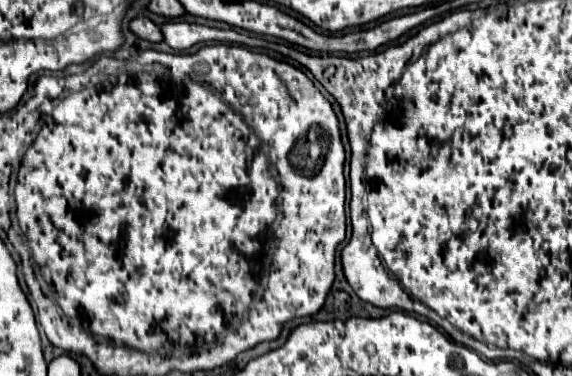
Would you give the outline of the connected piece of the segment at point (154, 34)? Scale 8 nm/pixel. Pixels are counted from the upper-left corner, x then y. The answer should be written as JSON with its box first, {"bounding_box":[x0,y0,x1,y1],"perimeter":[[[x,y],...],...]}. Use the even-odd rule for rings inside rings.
{"bounding_box":[130,18,162,42],"perimeter":[[[134,18],[134,20],[130,22],[130,30],[132,30],[138,38],[148,40],[148,42],[160,42],[160,40],[162,40],[160,28],[158,28],[154,22],[150,22],[148,18]]]}

